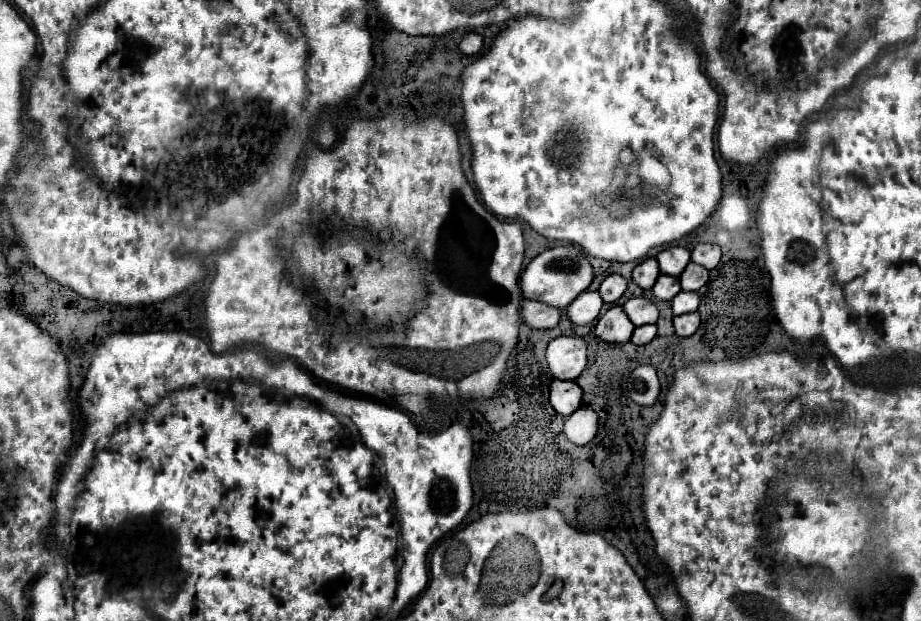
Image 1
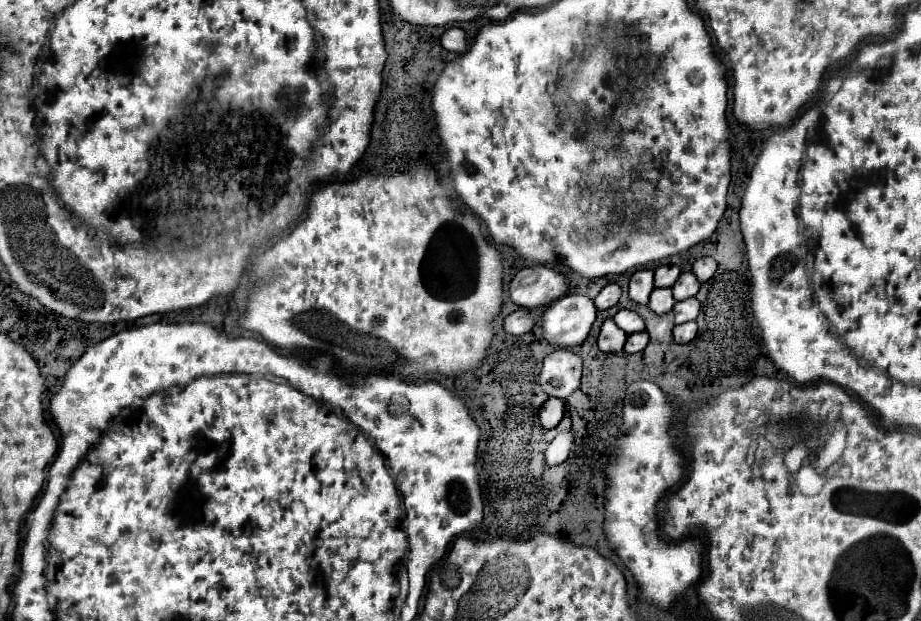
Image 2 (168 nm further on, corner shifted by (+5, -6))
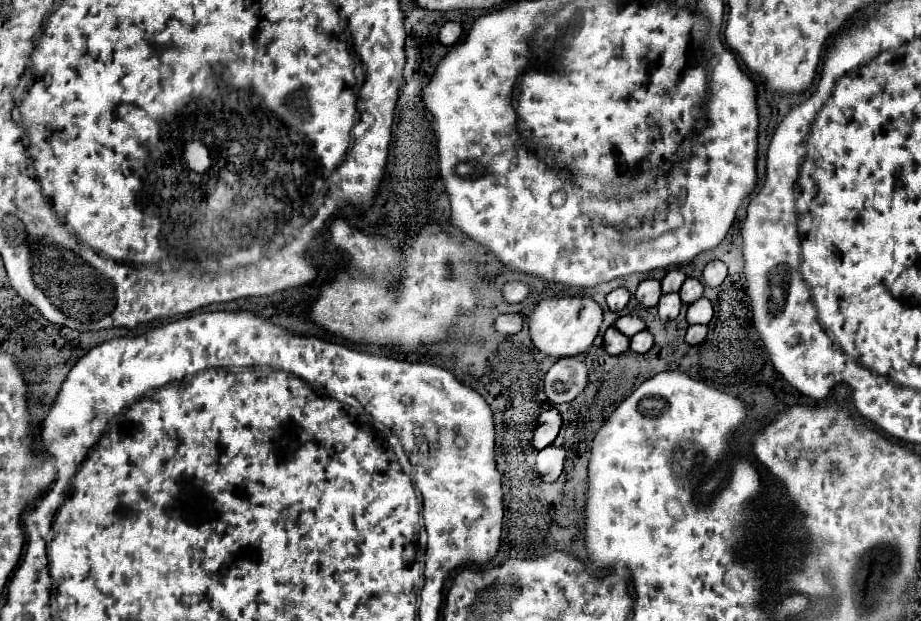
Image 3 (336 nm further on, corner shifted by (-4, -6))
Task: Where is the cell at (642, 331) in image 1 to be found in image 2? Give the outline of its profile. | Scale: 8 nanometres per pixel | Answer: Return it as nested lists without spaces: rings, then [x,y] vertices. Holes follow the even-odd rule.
[[[647,331],[631,333],[631,335],[627,337],[625,351],[627,351],[627,353],[639,353],[639,351],[643,351],[643,349],[647,347],[647,343],[649,343],[649,335],[647,335]]]

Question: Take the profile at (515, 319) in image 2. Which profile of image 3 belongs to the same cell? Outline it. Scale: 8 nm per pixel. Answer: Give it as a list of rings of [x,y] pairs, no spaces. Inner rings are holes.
[[[498,315],[494,319],[494,329],[502,335],[514,335],[522,329],[522,317],[520,315]]]

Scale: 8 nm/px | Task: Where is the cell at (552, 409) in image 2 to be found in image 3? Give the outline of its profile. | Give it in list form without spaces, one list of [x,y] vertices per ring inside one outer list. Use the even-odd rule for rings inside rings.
[[[552,407],[548,411],[544,411],[538,419],[538,429],[534,431],[534,439],[532,439],[532,447],[536,451],[552,445],[552,441],[556,439],[558,431],[560,431],[560,425],[562,425],[562,417],[560,413]]]

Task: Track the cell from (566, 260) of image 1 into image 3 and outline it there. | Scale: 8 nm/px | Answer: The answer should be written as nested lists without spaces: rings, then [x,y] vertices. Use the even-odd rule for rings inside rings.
[[[512,281],[502,287],[502,297],[508,303],[520,303],[526,295],[528,295],[528,285],[524,285],[520,281]]]

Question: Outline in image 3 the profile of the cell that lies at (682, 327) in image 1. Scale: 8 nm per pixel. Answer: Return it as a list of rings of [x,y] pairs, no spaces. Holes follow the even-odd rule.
[[[690,325],[688,331],[686,331],[686,341],[688,341],[690,345],[698,345],[698,343],[704,341],[706,331],[708,331],[706,325]]]

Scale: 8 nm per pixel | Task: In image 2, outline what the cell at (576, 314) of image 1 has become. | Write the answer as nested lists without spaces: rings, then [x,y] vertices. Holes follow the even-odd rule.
[[[567,295],[545,309],[541,317],[543,335],[559,347],[573,347],[585,341],[595,321],[597,309],[587,295]]]

